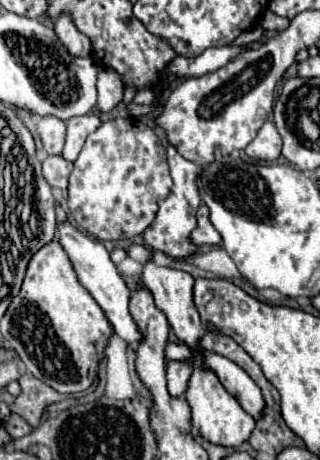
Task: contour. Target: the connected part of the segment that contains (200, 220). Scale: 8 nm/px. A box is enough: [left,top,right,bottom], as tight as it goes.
[189,204,221,246]

